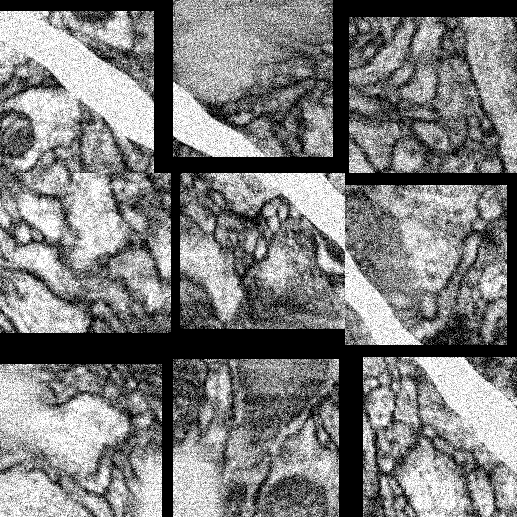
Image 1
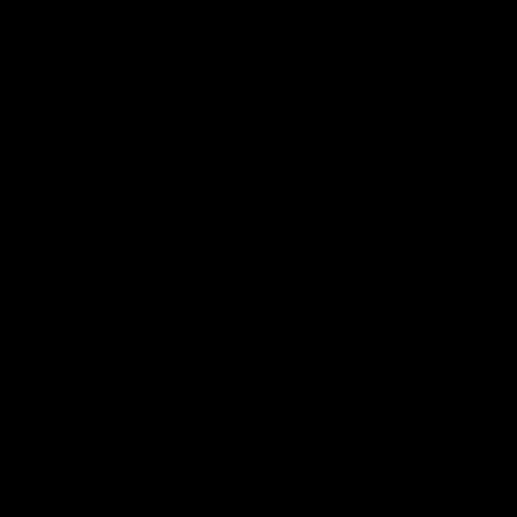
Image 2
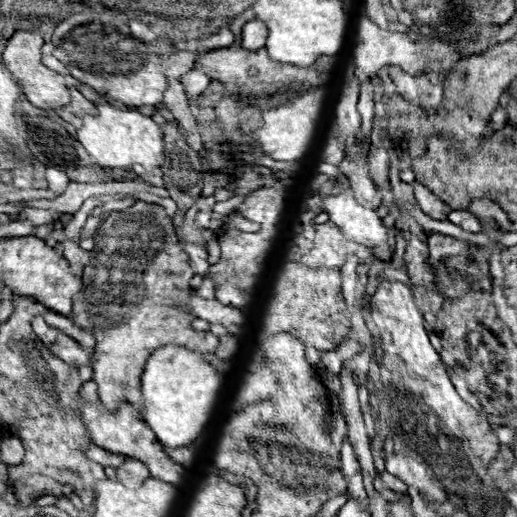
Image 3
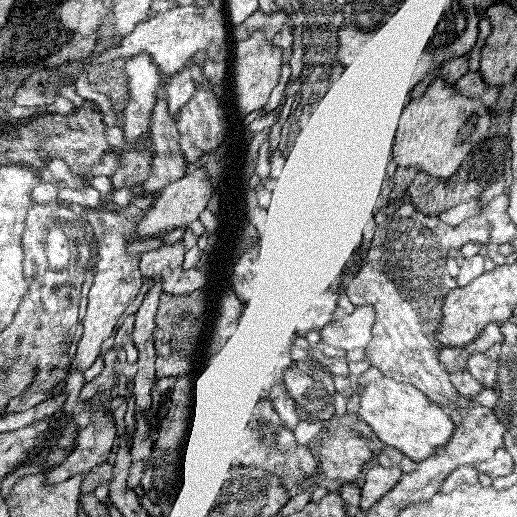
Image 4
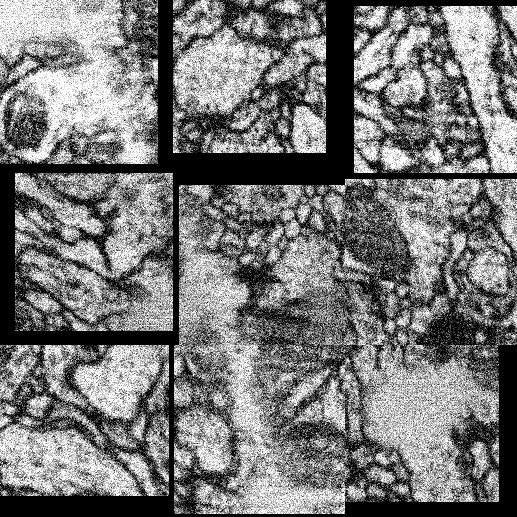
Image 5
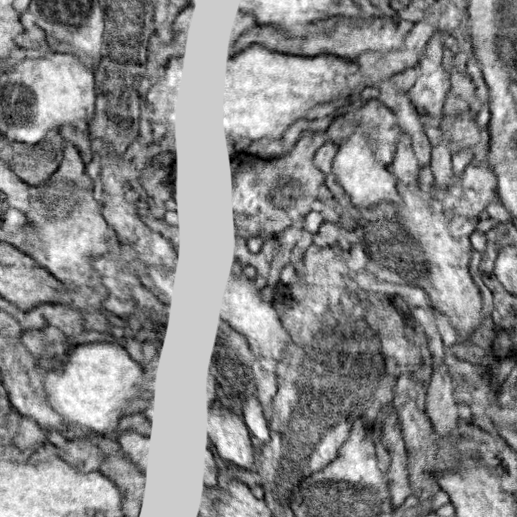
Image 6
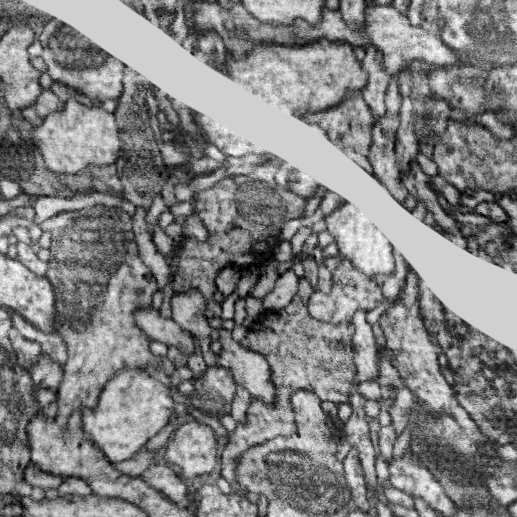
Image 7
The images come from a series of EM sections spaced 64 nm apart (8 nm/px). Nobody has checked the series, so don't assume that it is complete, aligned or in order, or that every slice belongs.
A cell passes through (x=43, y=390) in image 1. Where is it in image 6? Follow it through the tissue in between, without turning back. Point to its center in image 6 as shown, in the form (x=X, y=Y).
(x=21, y=373)

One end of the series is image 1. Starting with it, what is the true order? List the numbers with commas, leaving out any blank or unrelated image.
1, 5, 6, 4, 7, 3

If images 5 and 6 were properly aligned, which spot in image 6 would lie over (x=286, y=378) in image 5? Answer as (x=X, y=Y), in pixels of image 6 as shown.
(x=312, y=431)

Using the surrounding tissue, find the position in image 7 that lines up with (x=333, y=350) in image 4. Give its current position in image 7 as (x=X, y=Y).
(x=176, y=343)

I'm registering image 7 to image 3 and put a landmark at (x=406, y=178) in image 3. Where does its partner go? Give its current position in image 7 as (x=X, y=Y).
(x=430, y=174)

